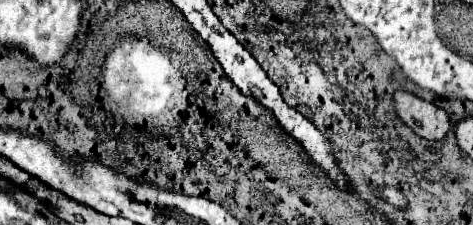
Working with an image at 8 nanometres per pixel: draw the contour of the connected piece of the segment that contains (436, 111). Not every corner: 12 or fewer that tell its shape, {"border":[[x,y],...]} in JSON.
{"border":[[408,91],[394,93],[398,117],[424,139],[450,129],[446,111]]}

